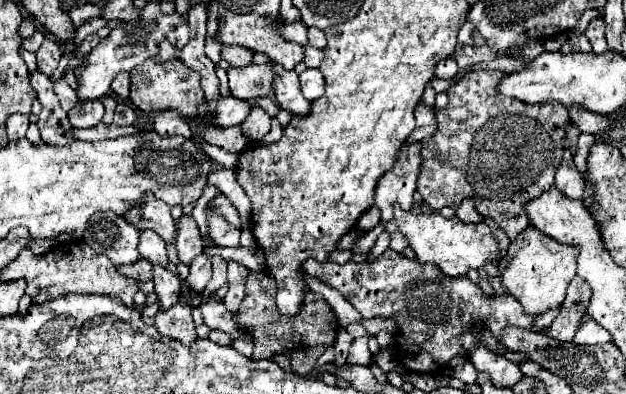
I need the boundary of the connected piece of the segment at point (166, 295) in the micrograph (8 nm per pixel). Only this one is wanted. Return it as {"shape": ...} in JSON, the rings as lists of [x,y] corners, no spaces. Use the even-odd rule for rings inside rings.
{"shape":[[[153,266],[153,284],[155,284],[155,294],[159,298],[161,310],[169,310],[171,306],[177,304],[181,280],[171,270],[163,266]]]}

